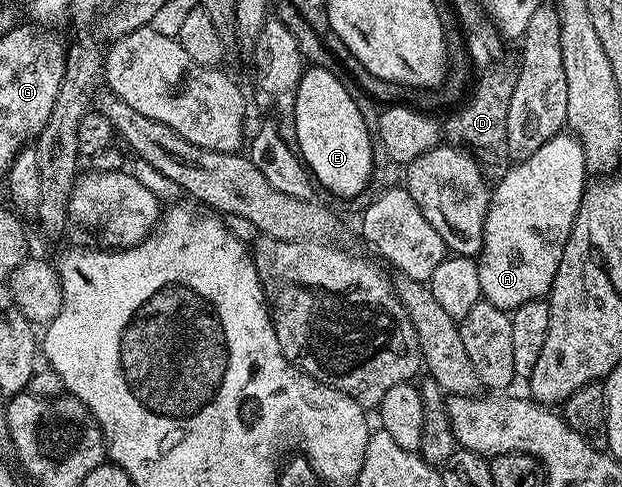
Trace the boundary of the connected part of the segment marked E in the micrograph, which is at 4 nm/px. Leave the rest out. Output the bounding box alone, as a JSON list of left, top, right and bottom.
[293,65,373,199]

